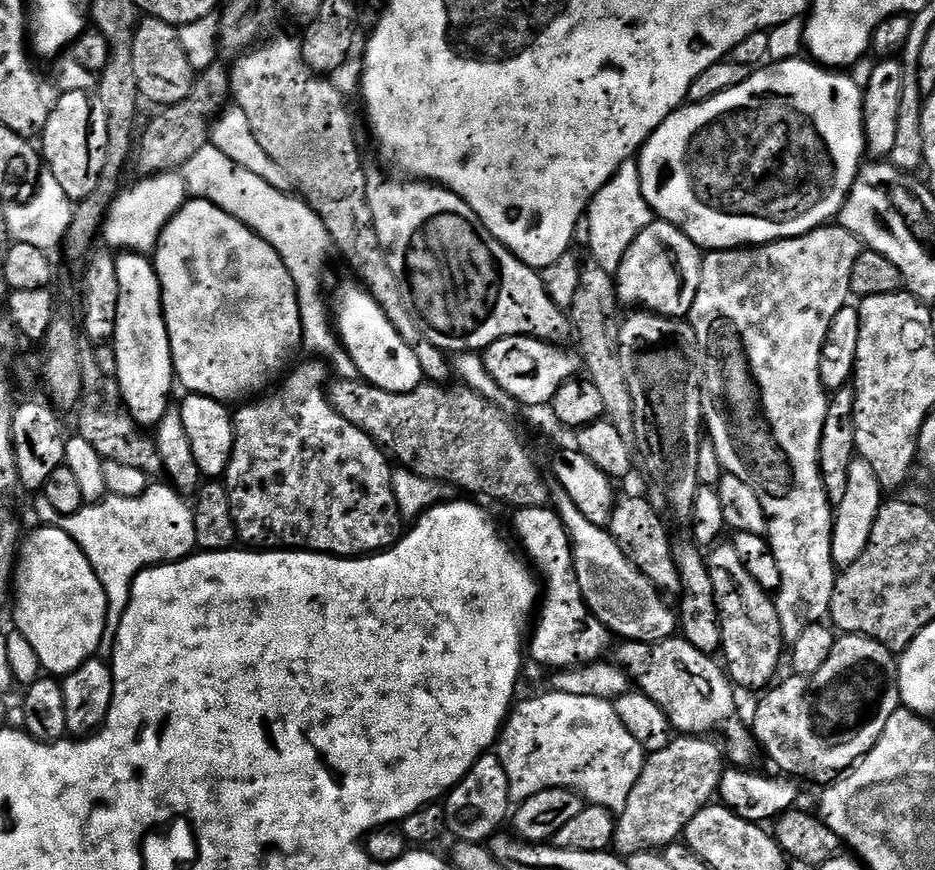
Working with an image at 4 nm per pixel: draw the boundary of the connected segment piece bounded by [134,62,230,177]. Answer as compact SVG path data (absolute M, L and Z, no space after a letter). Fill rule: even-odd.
M217 62L203 69L195 77L191 96L160 110L165 112L158 113L145 126L144 137L141 140L139 137L134 148L134 168L136 164L141 177L180 170L198 150L209 144L212 121L225 111L230 100L230 76L222 64Z

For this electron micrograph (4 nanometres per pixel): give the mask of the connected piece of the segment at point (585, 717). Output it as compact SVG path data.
M545 690L541 696L521 699L508 713L508 719L500 730L498 755L506 766L506 778L510 778L510 794L519 802L551 788L570 788L580 793L588 804L597 804L614 814L626 806L638 774L642 774L646 753L634 734L622 726L613 701L602 698L577 698L574 694L558 694Z

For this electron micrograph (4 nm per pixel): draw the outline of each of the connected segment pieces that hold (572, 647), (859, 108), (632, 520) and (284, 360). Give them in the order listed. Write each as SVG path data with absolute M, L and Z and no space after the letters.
M555 507L515 509L512 528L520 539L523 555L534 565L542 581L542 603L526 644L526 652L536 664L547 670L580 668L605 659L608 647L613 647L613 633L588 609L578 586L578 574L574 566L572 540L568 536L562 518Z
M795 58L769 63L755 69L742 82L742 86L734 86L730 90L722 90L722 94L714 94L714 98L703 100L700 104L691 102L672 112L650 134L650 138L640 148L638 163L642 178L642 194L659 219L678 226L702 250L719 250L722 248L742 248L757 244L772 244L775 240L789 240L815 228L823 228L839 217L844 199L856 181L862 165L866 160L864 142L864 94L853 82L851 75L840 70L829 70L808 58Z
M621 495L608 520L607 529L620 543L622 554L626 554L626 558L630 558L630 562L634 562L634 566L638 566L638 570L646 574L646 578L650 578L654 587L664 594L680 592L680 575L672 553L674 540L673 537L668 537L664 520L652 509L650 501L643 500L640 496Z
M189 198L162 230L154 263L179 387L215 400L243 401L263 393L285 375L292 355L301 351L303 328L294 280L274 246L211 201Z

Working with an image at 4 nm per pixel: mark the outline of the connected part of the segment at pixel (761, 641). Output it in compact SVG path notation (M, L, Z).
M731 542L717 543L707 553L706 559L710 582L714 582L716 605L720 611L721 653L726 660L724 666L729 679L742 690L767 689L777 679L780 655L786 652L775 599L762 586L758 586L754 578L750 578L750 570L742 566L742 558L738 558L738 550L734 550Z

